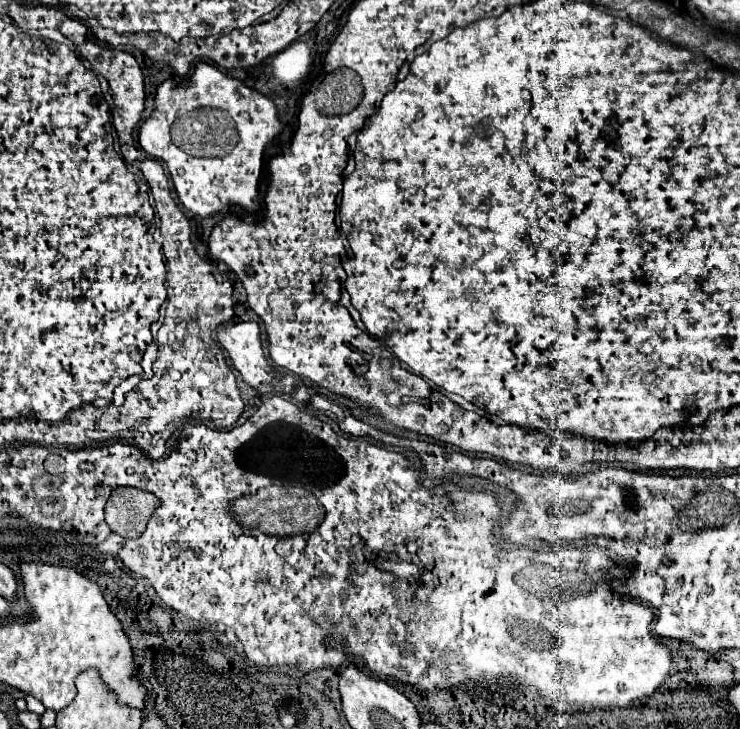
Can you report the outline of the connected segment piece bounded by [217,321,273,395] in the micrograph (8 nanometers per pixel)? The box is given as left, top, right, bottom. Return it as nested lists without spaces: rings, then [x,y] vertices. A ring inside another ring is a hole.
[[[241,321],[229,327],[223,327],[217,331],[217,341],[221,343],[221,347],[227,351],[233,367],[241,373],[243,381],[253,387],[257,393],[261,395],[269,395],[273,393],[273,371],[269,367],[269,361],[265,359],[265,351],[261,347],[261,335],[259,335],[259,325],[255,321]]]

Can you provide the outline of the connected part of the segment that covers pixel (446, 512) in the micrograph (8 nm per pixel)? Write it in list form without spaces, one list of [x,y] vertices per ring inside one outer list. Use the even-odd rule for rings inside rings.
[[[273,395],[273,397],[269,397],[269,399],[267,399],[267,401],[265,401],[265,403],[263,403],[263,405],[261,405],[261,407],[259,407],[259,409],[257,409],[257,411],[255,411],[255,415],[251,415],[251,417],[249,417],[249,421],[245,421],[245,423],[243,423],[243,425],[241,425],[241,427],[235,427],[235,429],[231,429],[231,431],[219,431],[219,429],[211,429],[211,427],[207,427],[207,425],[195,425],[195,431],[191,431],[191,427],[187,427],[187,429],[185,429],[185,431],[187,431],[187,437],[185,437],[185,439],[181,439],[181,441],[179,441],[179,445],[177,445],[177,449],[173,449],[173,451],[171,451],[171,453],[169,453],[169,457],[165,457],[165,459],[159,459],[159,461],[163,461],[163,463],[157,463],[157,465],[159,465],[159,469],[157,469],[157,481],[159,481],[159,483],[157,483],[157,491],[159,491],[159,493],[161,493],[161,491],[163,491],[163,493],[167,493],[167,491],[173,491],[173,489],[177,489],[177,481],[201,481],[201,479],[203,479],[203,481],[219,481],[219,483],[221,483],[221,481],[225,481],[225,473],[227,473],[227,467],[231,467],[231,463],[233,463],[233,461],[237,461],[237,465],[239,465],[239,467],[243,467],[243,469],[247,469],[247,471],[253,471],[253,473],[261,473],[261,475],[269,475],[269,467],[271,467],[271,475],[269,475],[269,477],[287,477],[287,483],[289,483],[289,485],[295,485],[295,487],[305,487],[305,489],[307,489],[307,491],[309,491],[309,493],[313,493],[313,495],[315,495],[315,497],[317,497],[317,499],[319,499],[319,501],[321,501],[321,505],[323,505],[323,507],[325,507],[325,519],[323,519],[323,523],[321,523],[321,525],[319,525],[319,527],[317,527],[317,529],[315,529],[315,531],[313,531],[313,533],[303,533],[303,535],[295,535],[295,537],[293,537],[293,551],[291,551],[291,555],[289,555],[289,557],[279,557],[279,555],[277,555],[277,553],[275,553],[275,549],[273,549],[273,547],[275,547],[275,543],[277,543],[277,537],[273,537],[273,535],[265,535],[265,533],[263,533],[263,531],[259,531],[259,529],[257,529],[257,527],[247,527],[247,525],[245,525],[245,527],[241,527],[241,525],[233,525],[233,523],[229,523],[229,521],[227,521],[227,517],[225,517],[225,521],[221,521],[221,519],[217,519],[217,515],[213,515],[213,513],[209,513],[209,511],[207,511],[207,513],[205,513],[205,515],[203,515],[203,511],[201,511],[201,509],[205,509],[205,507],[203,507],[203,505],[199,505],[199,507],[197,507],[197,503],[195,503],[195,505],[189,505],[189,503],[181,503],[181,501],[177,501],[177,503],[175,503],[175,501],[173,501],[173,497],[169,497],[169,499],[171,499],[171,501],[165,501],[165,503],[161,503],[161,505],[159,505],[159,507],[157,507],[157,511],[155,511],[155,513],[153,513],[153,517],[151,517],[151,519],[149,519],[149,523],[147,523],[147,529],[145,529],[145,547],[143,547],[143,559],[145,559],[145,565],[143,565],[143,569],[145,569],[145,573],[149,573],[149,571],[153,571],[153,575],[159,575],[159,577],[157,577],[157,579],[159,579],[159,581],[157,581],[157,583],[153,583],[153,585],[155,585],[155,587],[157,587],[157,585],[159,585],[159,587],[157,587],[157,589],[159,589],[159,595],[161,595],[161,599],[163,599],[163,601],[165,601],[165,603],[167,603],[167,605],[169,605],[169,603],[173,603],[173,605],[171,605],[171,607],[173,607],[173,609],[175,609],[175,611],[177,611],[177,613],[181,613],[181,615],[185,615],[185,617],[188,617],[188,618],[190,618],[190,619],[194,619],[194,620],[195,620],[195,621],[201,621],[201,620],[206,620],[206,621],[209,621],[209,622],[213,622],[213,623],[214,623],[214,622],[215,622],[215,623],[216,623],[216,622],[223,622],[223,623],[225,623],[225,625],[227,625],[227,627],[233,627],[233,629],[235,629],[235,633],[237,633],[237,637],[239,637],[239,641],[241,641],[241,643],[243,643],[243,649],[245,649],[245,655],[247,655],[247,657],[249,657],[249,659],[251,659],[251,661],[255,661],[255,663],[259,663],[259,665],[267,665],[267,667],[273,667],[273,665],[299,665],[299,667],[301,667],[301,669],[303,669],[303,671],[315,671],[315,669],[321,669],[321,667],[339,667],[339,665],[341,665],[341,663],[343,663],[343,661],[347,661],[347,659],[349,659],[349,657],[359,657],[359,659],[363,659],[363,661],[365,661],[365,665],[367,665],[367,669],[369,669],[369,671],[371,671],[371,673],[373,673],[373,675],[385,675],[385,677],[395,677],[395,679],[399,679],[399,681],[403,681],[403,683],[409,683],[409,685],[419,685],[419,687],[423,687],[423,689],[425,689],[425,691],[433,691],[433,689],[449,689],[449,687],[459,687],[459,685],[461,685],[461,683],[465,683],[465,681],[471,681],[471,679],[473,679],[473,681],[475,681],[475,683],[493,683],[493,681],[509,681],[509,679],[511,679],[511,683],[513,683],[513,685],[529,685],[529,687],[557,687],[557,695],[561,695],[561,699],[565,699],[565,705],[581,705],[581,707],[583,707],[583,705],[587,705],[587,703],[593,703],[593,705],[603,705],[603,707],[605,707],[605,705],[621,705],[621,707],[623,707],[623,705],[629,705],[629,703],[633,703],[633,701],[635,701],[635,699],[641,699],[641,697],[647,697],[647,695],[651,695],[651,693],[653,693],[653,691],[655,691],[655,689],[659,689],[659,685],[661,685],[661,683],[663,683],[663,681],[665,681],[665,679],[667,679],[667,677],[669,677],[669,669],[671,669],[671,661],[673,661],[673,657],[671,657],[671,649],[669,649],[669,647],[665,647],[665,645],[661,645],[661,643],[657,643],[657,641],[655,641],[655,639],[653,639],[653,635],[651,635],[651,631],[649,631],[649,625],[651,625],[651,621],[653,621],[653,609],[649,609],[649,607],[645,607],[645,605],[641,605],[641,601],[633,601],[633,599],[631,599],[631,597],[627,597],[627,595],[621,595],[621,593],[617,593],[617,591],[613,591],[613,587],[611,587],[611,579],[613,579],[613,577],[615,577],[615,575],[617,575],[617,577],[619,577],[619,575],[623,575],[623,569],[621,569],[621,567],[617,567],[617,565],[615,565],[615,563],[613,563],[613,561],[611,561],[611,559],[609,559],[609,557],[607,557],[607,555],[603,555],[603,551],[589,551],[589,549],[575,549],[575,547],[557,547],[557,549],[553,549],[553,551],[551,551],[551,553],[535,553],[535,551],[531,551],[531,549],[525,549],[525,547],[521,547],[521,549],[511,549],[511,551],[505,551],[505,549],[503,549],[503,547],[501,547],[501,545],[499,545],[499,539],[497,539],[497,535],[495,535],[495,533],[493,533],[493,531],[495,531],[495,527],[497,527],[497,523],[499,523],[499,519],[501,519],[501,507],[499,507],[499,499],[497,499],[497,495],[495,495],[495,493],[493,493],[493,491],[473,491],[473,489],[471,489],[471,491],[465,491],[465,489],[459,489],[459,487],[457,487],[457,485],[455,485],[455,483],[453,483],[453,481],[449,481],[449,483],[445,483],[445,487],[443,487],[443,489],[441,489],[441,493],[439,493],[439,491],[429,491],[429,489],[425,489],[425,487],[423,487],[423,485],[421,485],[421,477],[419,477],[419,471],[417,471],[417,469],[413,469],[413,465],[411,465],[411,463],[409,463],[409,461],[407,461],[407,459],[405,459],[405,457],[403,457],[403,455],[401,455],[401,453],[395,453],[395,451],[387,451],[387,449],[385,449],[385,447],[375,447],[375,445],[369,445],[369,443],[365,443],[365,441],[363,441],[363,439],[345,439],[345,437],[341,437],[341,435],[337,435],[337,433],[335,433],[335,431],[333,431],[333,429],[331,429],[331,427],[329,427],[329,425],[327,425],[327,423],[323,423],[323,421],[319,421],[319,419],[317,419],[317,417],[309,417],[309,415],[307,415],[307,413],[301,413],[301,411],[299,411],[299,409],[297,409],[297,407],[295,407],[295,405],[293,405],[293,403],[291,403],[291,401],[287,401],[287,399],[283,399],[283,397],[279,397],[279,395]],[[407,541],[416,541],[416,543],[417,543],[417,545],[419,545],[419,549],[417,549],[417,553],[413,553],[413,555],[409,555],[409,553],[407,553],[407,547],[405,547],[405,545],[407,545]],[[419,571],[421,571],[421,575],[419,575],[419,581],[421,581],[421,583],[427,583],[427,585],[429,585],[429,587],[428,587],[428,586],[427,586],[427,589],[424,589],[424,587],[423,587],[423,586],[424,586],[424,585],[423,585],[423,584],[420,584],[420,586],[419,586],[419,584],[418,584],[418,583],[416,583],[416,585],[415,585],[415,586],[414,586],[414,587],[413,587],[413,589],[411,589],[411,585],[407,585],[407,583],[405,583],[405,581],[399,581],[399,579],[402,579],[402,578],[406,578],[406,579],[408,579],[408,578],[410,578],[410,577],[411,577],[411,575],[414,575],[414,573],[419,573]]]

